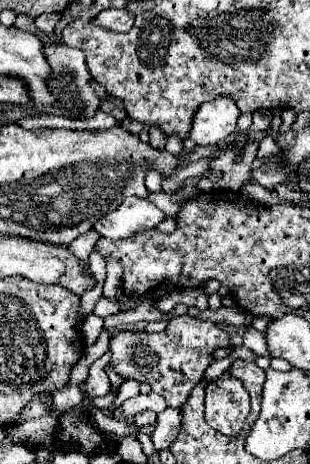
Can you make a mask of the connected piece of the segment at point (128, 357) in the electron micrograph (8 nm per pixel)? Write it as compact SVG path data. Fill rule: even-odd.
M189 314L181 320L171 320L163 332L149 334L145 330L123 330L111 336L111 370L125 380L147 382L153 392L161 394L171 408L179 408L187 402L189 392L201 382L205 368L211 364L211 352L219 346L229 346L227 334L209 320L197 320ZM185 340L185 346L181 344Z

